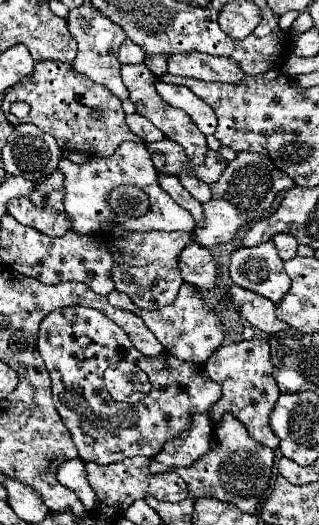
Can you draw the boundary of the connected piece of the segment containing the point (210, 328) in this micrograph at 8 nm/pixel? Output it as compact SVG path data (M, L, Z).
M184 283L180 287L180 293L178 297L174 299L174 303L166 305L166 307L160 307L160 309L154 309L154 311L142 311L140 307L134 307L134 303L130 303L130 297L126 293L120 293L118 289L114 289L110 295L108 295L108 301L110 305L114 307L120 307L120 309L128 309L128 311L134 311L136 315L140 315L146 323L146 327L156 335L156 339L164 345L164 349L182 359L182 361L192 361L192 363L198 363L198 365L204 365L210 355L222 345L224 341L224 325L220 321L220 317L216 315L214 309L210 309L204 301L204 295L192 285L192 283Z

